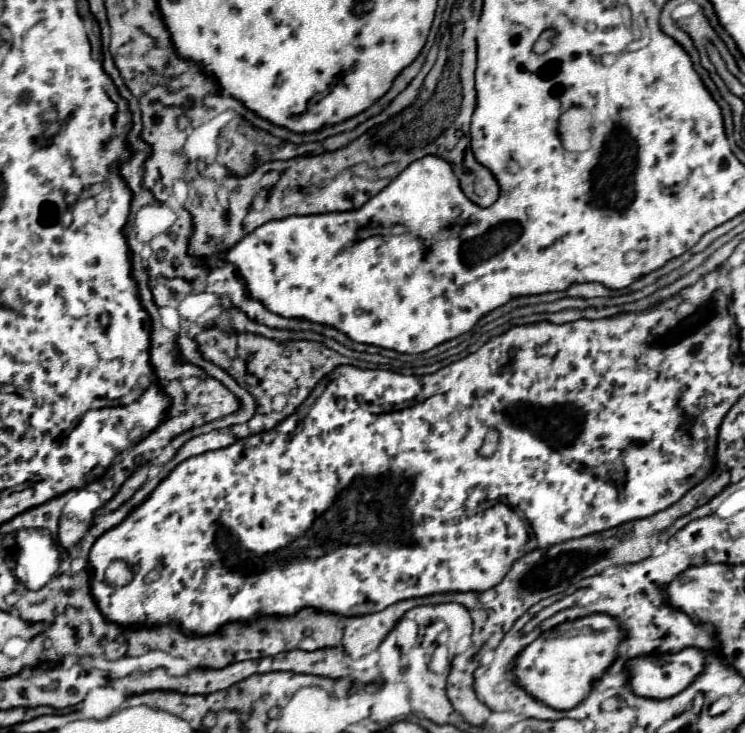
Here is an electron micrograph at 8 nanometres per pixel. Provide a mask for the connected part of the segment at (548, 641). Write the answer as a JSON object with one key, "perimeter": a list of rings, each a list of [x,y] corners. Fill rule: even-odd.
{"perimeter":[[[592,613],[574,621],[566,621],[530,643],[516,661],[514,673],[518,685],[552,709],[574,709],[588,697],[594,683],[608,671],[618,655],[618,645],[626,639],[624,627],[606,613]]]}

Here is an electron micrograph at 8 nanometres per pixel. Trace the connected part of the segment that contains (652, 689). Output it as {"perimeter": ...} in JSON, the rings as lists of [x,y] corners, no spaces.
{"perimeter":[[[698,647],[682,649],[680,653],[672,655],[644,655],[632,659],[626,669],[630,675],[630,687],[640,697],[652,697],[652,699],[668,699],[684,691],[706,667],[706,651]]]}

